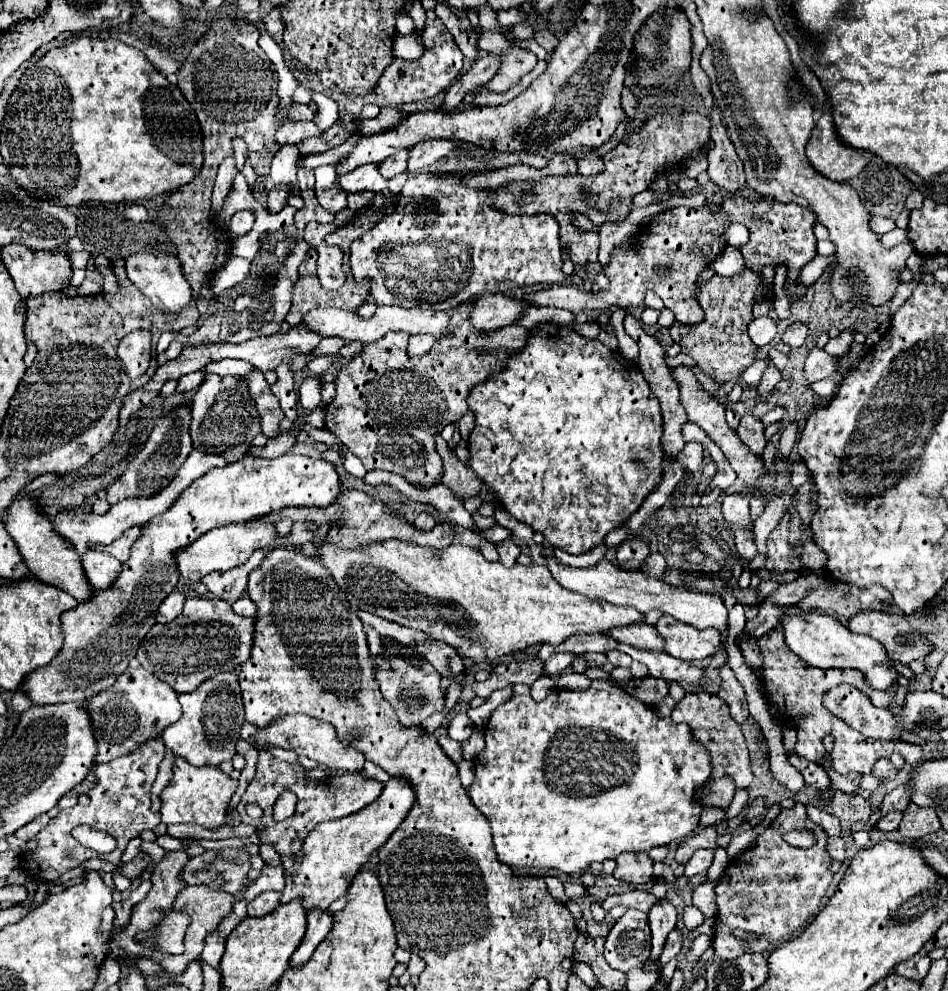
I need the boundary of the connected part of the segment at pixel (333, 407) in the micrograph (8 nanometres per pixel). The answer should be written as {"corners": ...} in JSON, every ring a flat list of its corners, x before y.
{"corners":[[463,320,451,328,449,336,435,340,425,356,411,358,407,354,409,336,391,332,339,368,337,396,325,408,325,426,361,458,367,470,379,468,401,474,411,484,435,486,443,474,443,462,435,448,441,426,455,424,467,412,471,388,503,372,507,358,523,350,529,336,531,330,523,326,475,330,471,320]]}

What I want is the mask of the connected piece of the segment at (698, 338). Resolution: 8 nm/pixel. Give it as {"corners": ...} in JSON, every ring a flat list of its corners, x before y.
{"corners":[[745,270,741,276,719,276,713,274,713,278,703,286,701,294,699,294,699,304,705,312,703,322,699,322,697,326,687,326,687,324,679,324,673,322,673,326,669,328,671,338,681,344,683,352,689,354,691,358,695,358,697,368,717,380,717,382,729,382,729,380,737,380,737,376,743,374,743,370,747,366,751,366,757,360,765,360,767,368,763,372,763,378,757,386,757,396,759,398,769,398,769,392,775,388,775,384,781,380,781,372,777,370,777,366,771,362,769,356,759,358,761,348,753,344,753,340,747,334,747,324,751,322,751,310,753,310,753,300,755,300,755,292,761,284,761,276,757,272]]}

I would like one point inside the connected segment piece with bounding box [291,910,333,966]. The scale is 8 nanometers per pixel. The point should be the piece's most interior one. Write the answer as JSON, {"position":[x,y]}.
{"position":[319,923]}

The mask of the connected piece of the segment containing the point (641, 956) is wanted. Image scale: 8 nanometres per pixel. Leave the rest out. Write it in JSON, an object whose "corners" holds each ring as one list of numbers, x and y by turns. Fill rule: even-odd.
{"corners":[[627,910,605,940,605,960,615,970,629,972,649,960,651,954,651,930,647,914,639,910]]}

